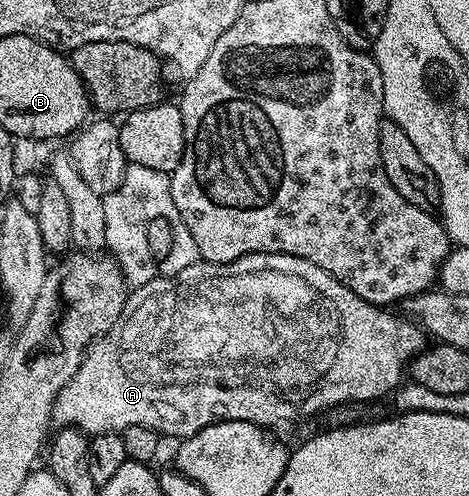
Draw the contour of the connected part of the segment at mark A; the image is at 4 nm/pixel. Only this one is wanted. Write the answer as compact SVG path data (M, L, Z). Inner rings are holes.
M248 253L225 265L213 261L197 261L193 266L174 277L157 275L145 286L132 290L125 300L123 311L109 333L90 345L79 371L59 391L53 404L52 424L57 427L79 429L86 435L95 433L121 433L127 427L151 427L166 438L184 439L203 431L203 427L216 421L250 421L262 427L277 427L284 421L297 421L324 409L334 410L339 405L353 401L373 401L376 397L388 398L402 384L403 370L409 362L426 348L427 334L416 321L380 305L372 305L351 291L337 277L332 277L323 267L315 267L307 259L286 253Z

